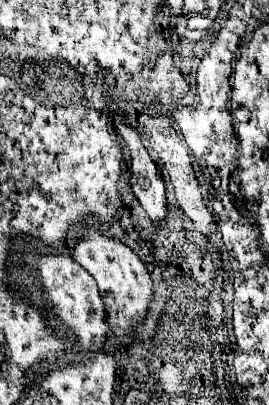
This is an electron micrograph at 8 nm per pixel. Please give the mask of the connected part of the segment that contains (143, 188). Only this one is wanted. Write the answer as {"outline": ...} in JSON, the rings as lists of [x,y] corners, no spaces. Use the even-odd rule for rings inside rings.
{"outline":[[[115,117],[115,123],[121,131],[121,137],[125,139],[129,153],[131,153],[131,189],[151,221],[155,221],[157,227],[161,227],[161,221],[167,217],[167,207],[165,207],[165,185],[161,171],[157,163],[151,159],[147,153],[145,145],[141,143],[141,137],[135,127],[127,125],[125,117]]]}

